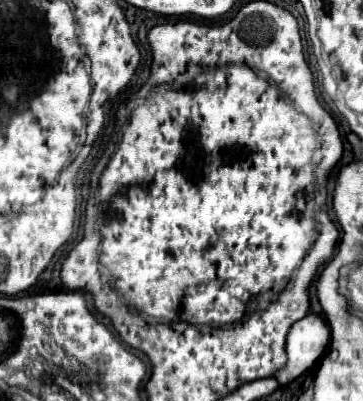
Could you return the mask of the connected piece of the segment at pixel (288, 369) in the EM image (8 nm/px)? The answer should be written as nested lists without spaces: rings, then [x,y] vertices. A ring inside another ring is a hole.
[[[307,314],[289,330],[287,366],[275,374],[279,384],[287,384],[315,364],[329,342],[329,326],[319,314]]]

